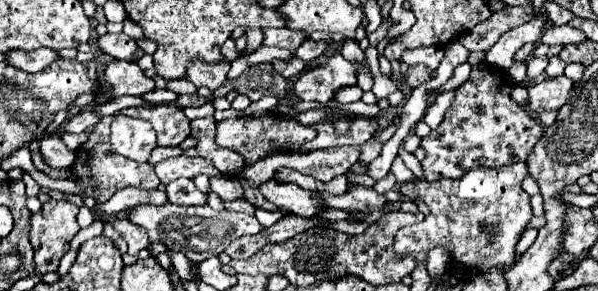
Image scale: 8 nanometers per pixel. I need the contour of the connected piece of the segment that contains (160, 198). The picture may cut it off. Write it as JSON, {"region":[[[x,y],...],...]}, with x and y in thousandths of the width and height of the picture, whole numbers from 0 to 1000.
{"region":[[[207,643],[194,670],[187,670],[187,684],[181,684],[177,698],[167,698],[161,711],[161,725],[171,732],[171,739],[187,746],[204,718],[221,718],[221,711],[241,704],[241,698],[278,704],[281,698],[281,670],[278,670],[278,656],[268,656],[268,649],[241,656],[241,649],[227,649],[227,643]]]}

